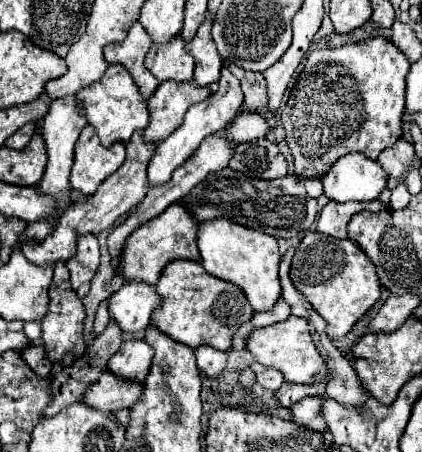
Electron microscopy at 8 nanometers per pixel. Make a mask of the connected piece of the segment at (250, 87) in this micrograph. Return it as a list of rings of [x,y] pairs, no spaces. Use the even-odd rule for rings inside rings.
[[[228,66],[228,68],[232,68],[232,72],[240,78],[240,82],[242,82],[242,92],[244,92],[244,104],[246,106],[250,106],[250,108],[264,108],[266,104],[266,94],[262,94],[262,92],[266,92],[266,88],[264,88],[264,78],[262,78],[262,74],[260,72],[248,72],[248,70],[242,70],[242,68],[238,68],[238,66]]]

